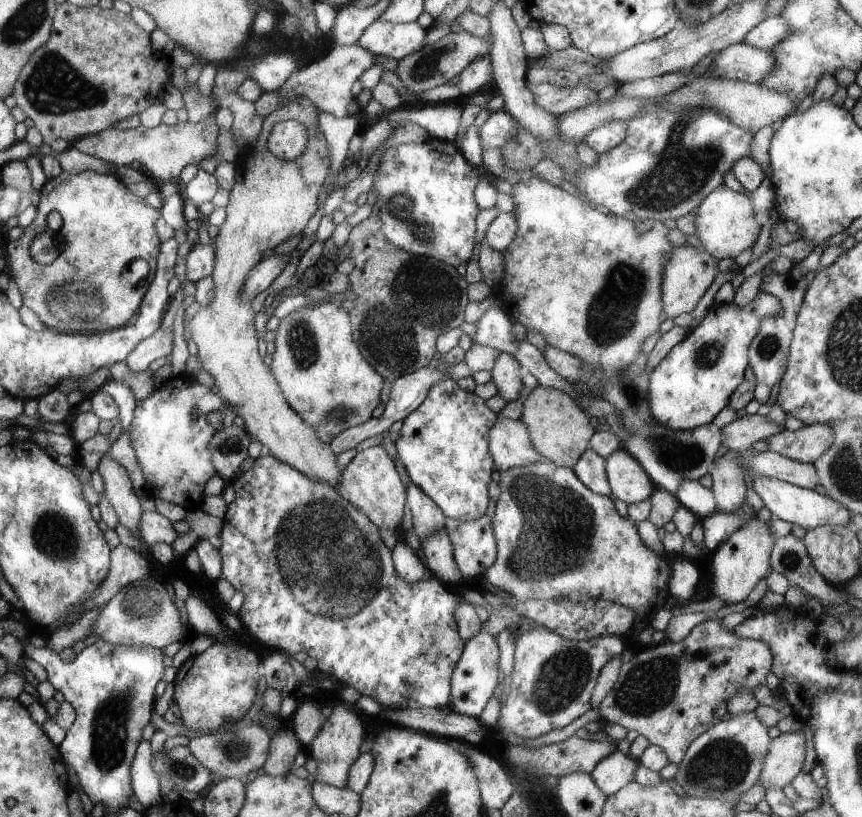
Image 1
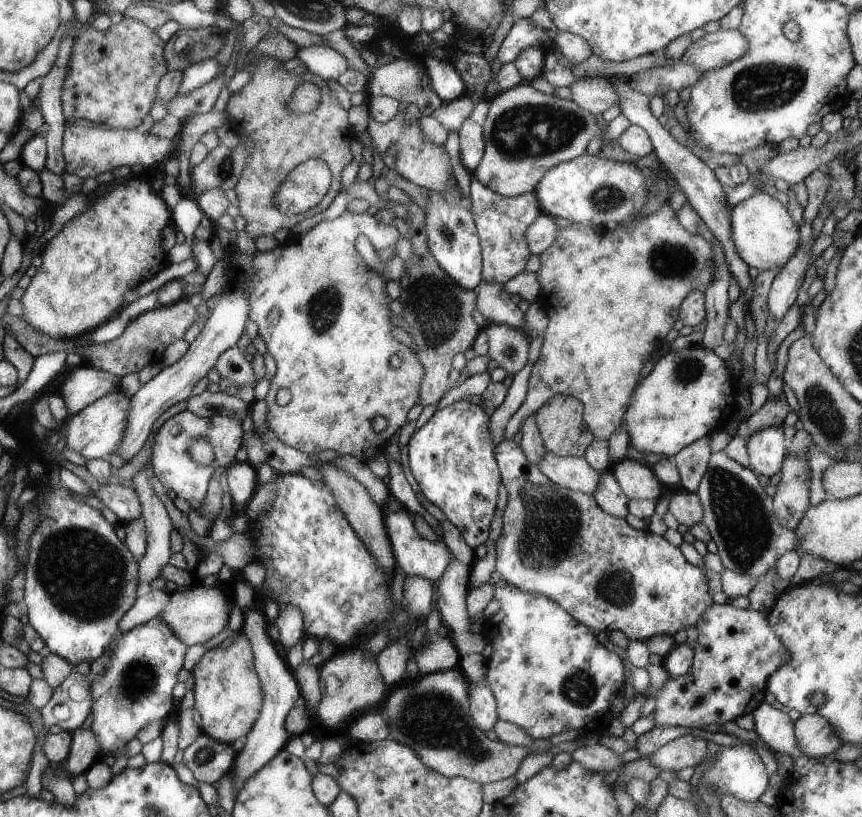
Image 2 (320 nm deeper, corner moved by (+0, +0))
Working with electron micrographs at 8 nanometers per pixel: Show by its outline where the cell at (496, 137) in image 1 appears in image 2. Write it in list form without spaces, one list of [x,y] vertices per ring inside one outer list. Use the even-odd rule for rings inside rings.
[[[468,117],[458,129],[460,162],[470,173],[478,168],[485,151],[483,127]]]

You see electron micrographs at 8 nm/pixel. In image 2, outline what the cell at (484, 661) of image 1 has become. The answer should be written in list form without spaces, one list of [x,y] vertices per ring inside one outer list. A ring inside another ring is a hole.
[[[486,679],[482,685],[473,684],[471,694],[469,694],[470,713],[475,719],[476,726],[479,726],[484,732],[494,729],[498,723],[499,716],[496,716],[494,697]]]

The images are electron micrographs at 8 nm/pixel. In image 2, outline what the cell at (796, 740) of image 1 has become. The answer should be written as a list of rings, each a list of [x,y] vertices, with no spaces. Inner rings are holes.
[[[820,713],[802,715],[793,723],[800,750],[810,758],[835,753],[843,745],[834,727]]]

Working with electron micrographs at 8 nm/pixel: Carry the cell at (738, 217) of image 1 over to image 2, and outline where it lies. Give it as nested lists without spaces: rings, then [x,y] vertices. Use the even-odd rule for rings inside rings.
[[[758,191],[739,202],[733,208],[731,217],[732,238],[739,257],[749,267],[757,268],[760,273],[782,268],[800,246],[799,228],[788,207],[764,191]]]

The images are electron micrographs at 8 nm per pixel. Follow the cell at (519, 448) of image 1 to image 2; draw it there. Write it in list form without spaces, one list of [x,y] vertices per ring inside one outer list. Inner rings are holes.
[[[547,452],[538,466],[558,486],[592,495],[600,490],[602,472],[597,471],[584,457],[559,457]]]

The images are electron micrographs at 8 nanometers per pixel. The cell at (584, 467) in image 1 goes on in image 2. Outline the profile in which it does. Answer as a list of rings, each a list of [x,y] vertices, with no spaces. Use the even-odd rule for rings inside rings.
[[[612,471],[602,473],[600,490],[593,494],[595,501],[608,514],[616,518],[624,518],[628,513],[629,498],[622,492],[618,481],[614,478]]]

